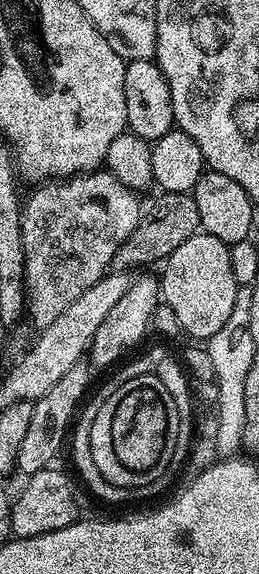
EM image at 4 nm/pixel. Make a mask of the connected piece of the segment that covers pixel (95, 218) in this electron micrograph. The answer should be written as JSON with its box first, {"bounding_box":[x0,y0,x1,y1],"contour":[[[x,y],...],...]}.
{"bounding_box":[20,169,141,329],"contour":[[[107,169],[45,181],[20,208],[24,250],[24,309],[36,329],[51,325],[74,297],[108,274],[111,258],[140,223],[141,196]]]}

